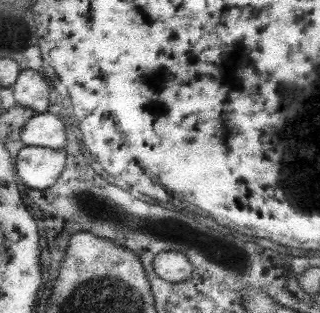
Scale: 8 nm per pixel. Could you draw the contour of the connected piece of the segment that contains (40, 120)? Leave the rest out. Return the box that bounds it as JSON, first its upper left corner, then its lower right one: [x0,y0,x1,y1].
[19,111,64,150]

